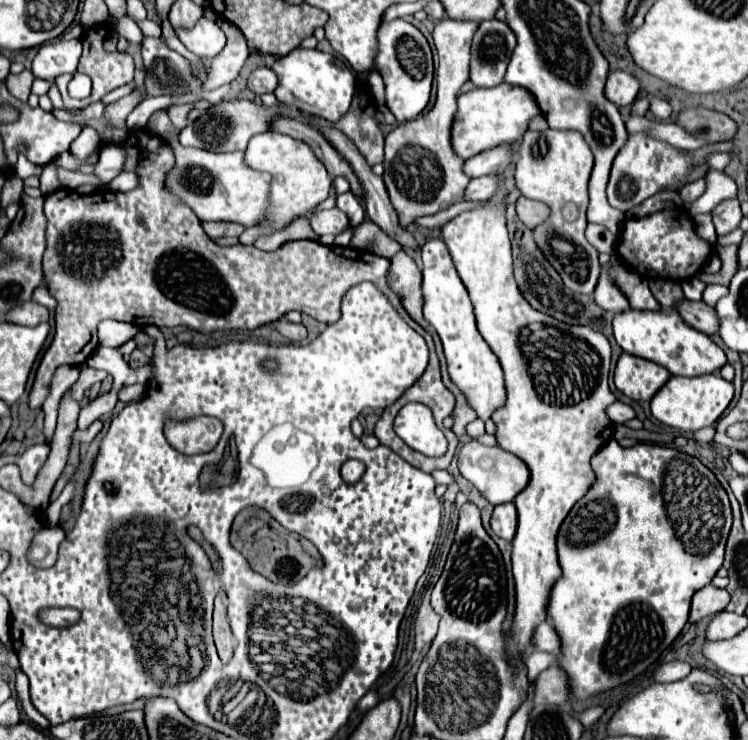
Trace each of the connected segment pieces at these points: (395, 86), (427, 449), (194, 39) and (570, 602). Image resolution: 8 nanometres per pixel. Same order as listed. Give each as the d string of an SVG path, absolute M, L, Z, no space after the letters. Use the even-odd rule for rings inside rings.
M387 22L377 32L379 50L375 56L375 70L385 82L385 104L397 122L407 122L423 112L429 102L433 82L433 56L425 36L409 22Z
M406 404L397 414L393 429L409 447L429 457L440 457L447 450L447 438L437 428L433 412L425 404Z
M205 16L199 18L199 24L195 24L195 28L175 28L175 34L185 44L185 48L199 58L213 58L225 46L223 30L215 20L209 20Z
M609 440L593 458L591 466L595 468L597 480L591 486L591 492L587 492L569 512L569 516L563 520L557 536L557 554L559 554L559 566L563 570L561 578L553 584L549 592L549 604L547 604L547 618L551 620L559 640L561 640L561 650L557 654L557 666L567 672L567 680L571 680L571 700L583 702L591 696L597 696L601 692L613 690L621 684L631 682L639 674L643 674L659 656L661 652L681 634L687 618L689 618L689 604L691 598L697 590L703 586L711 584L713 576L723 564L723 552L727 544L727 536L731 530L731 506L727 492L715 478L715 474L705 468L697 458L683 454L679 450L671 450L665 446L655 446L655 444L635 444L631 448L621 448L615 440Z

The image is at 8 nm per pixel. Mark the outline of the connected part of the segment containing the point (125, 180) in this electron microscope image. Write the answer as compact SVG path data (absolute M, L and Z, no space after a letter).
M121 172L115 180L109 182L109 190L113 192L127 192L139 186L139 176L135 172Z

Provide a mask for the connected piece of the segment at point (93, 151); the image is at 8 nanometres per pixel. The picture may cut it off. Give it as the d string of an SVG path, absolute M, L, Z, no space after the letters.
M83 128L81 136L71 144L71 152L73 152L73 156L77 156L77 160L81 164L85 164L89 158L97 156L99 149L100 139L94 128Z

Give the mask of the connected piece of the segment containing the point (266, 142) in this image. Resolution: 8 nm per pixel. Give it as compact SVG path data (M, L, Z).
M263 132L263 134L253 136L249 140L249 146L245 150L245 160L251 168L261 170L261 172L269 172L273 176L273 182L271 182L271 204L273 204L271 208L273 208L273 212L271 212L271 220L267 220L265 224L259 224L255 228L247 228L239 236L241 244L253 244L259 236L269 234L271 230L283 228L283 224L287 224L287 220L291 220L295 216L311 214L313 208L329 196L331 178L329 178L323 162L315 156L315 152L303 140L295 140L291 136L277 134L277 132Z

